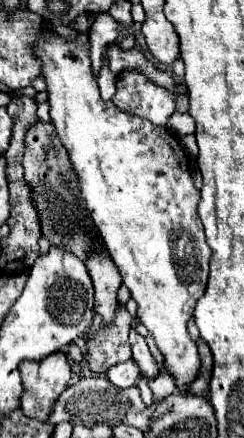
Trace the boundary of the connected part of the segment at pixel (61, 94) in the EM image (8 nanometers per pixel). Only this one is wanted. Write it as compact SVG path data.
M44 34L36 46L36 56L42 60L42 76L48 84L52 124L56 126L56 132L60 134L60 140L68 148L80 174L82 200L104 238L112 262L120 270L122 284L128 286L132 298L138 302L138 318L154 336L160 352L164 354L166 370L176 378L176 386L182 392L186 384L196 378L200 368L196 342L190 338L186 322L192 318L198 298L204 296L212 256L196 210L200 192L194 186L188 158L178 138L170 134L168 128L152 126L152 122L122 112L112 102L104 102L100 98L98 84L92 76L86 34L80 34L76 40L62 38L58 34Z

